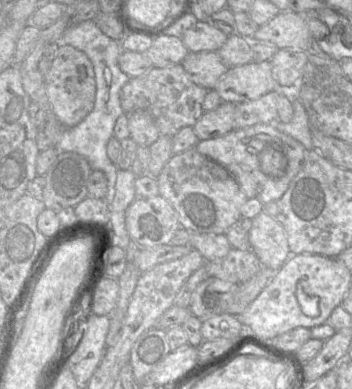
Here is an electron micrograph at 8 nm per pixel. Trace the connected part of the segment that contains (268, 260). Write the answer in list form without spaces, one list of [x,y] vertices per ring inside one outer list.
[[[264,212],[253,218],[252,222],[250,249],[263,267],[279,271],[291,255],[282,224]]]

